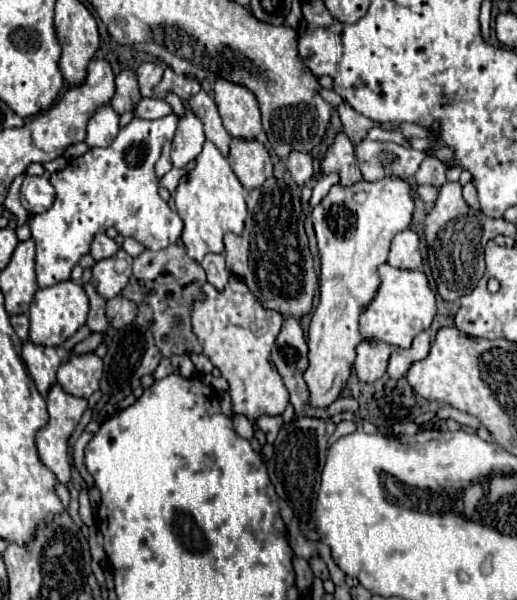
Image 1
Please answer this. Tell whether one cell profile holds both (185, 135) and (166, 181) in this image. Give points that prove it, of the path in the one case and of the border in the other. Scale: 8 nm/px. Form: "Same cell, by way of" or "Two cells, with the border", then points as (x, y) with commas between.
Two cells, with the border (173, 167), (182, 169), (183, 167), (186, 167), (191, 161), (195, 160)

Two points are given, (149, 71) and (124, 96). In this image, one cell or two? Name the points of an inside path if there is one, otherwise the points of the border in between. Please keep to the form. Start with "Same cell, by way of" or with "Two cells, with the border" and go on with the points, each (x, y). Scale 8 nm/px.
Two cells, with the border (135, 71), (137, 81), (139, 82), (139, 91), (141, 97)

